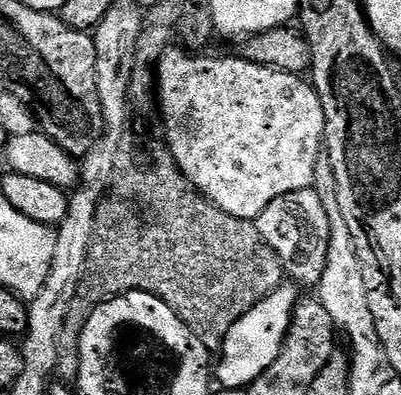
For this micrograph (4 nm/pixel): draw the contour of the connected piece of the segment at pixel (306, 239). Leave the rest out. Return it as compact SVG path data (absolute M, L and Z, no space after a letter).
M313 187L289 191L289 195L273 199L273 203L269 203L269 207L265 207L265 211L261 211L254 222L261 239L283 265L284 274L296 286L318 286L327 262L327 240L331 224L329 215L325 215L325 203L321 203L317 191Z

